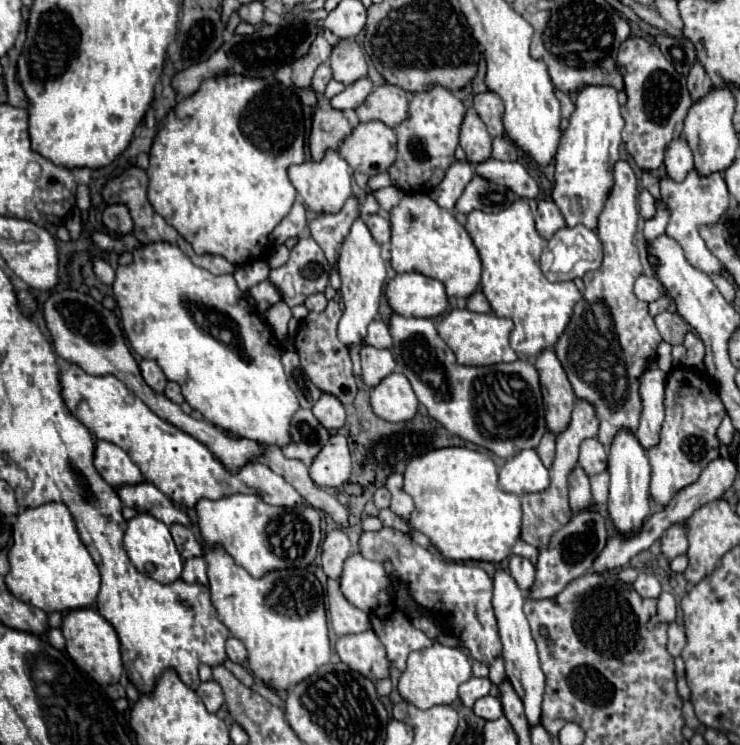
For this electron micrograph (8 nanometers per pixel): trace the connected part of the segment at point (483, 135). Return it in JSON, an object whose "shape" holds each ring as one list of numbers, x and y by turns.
{"shape":[[472,110,466,112,464,116,462,130,460,130,460,146,464,148,470,164,484,162,492,156,492,138,480,116,476,116,476,112]]}

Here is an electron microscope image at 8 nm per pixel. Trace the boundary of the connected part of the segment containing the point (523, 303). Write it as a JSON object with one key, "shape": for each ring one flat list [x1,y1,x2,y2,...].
{"shape":[[516,200,498,214,470,212,466,230,478,248,482,260,482,292,492,312,500,318,512,318,514,330,510,346,516,354,536,358,542,350,552,348,566,330,576,302,582,300,574,282,548,282,540,270,540,254,546,240,536,232,534,218,526,200]]}

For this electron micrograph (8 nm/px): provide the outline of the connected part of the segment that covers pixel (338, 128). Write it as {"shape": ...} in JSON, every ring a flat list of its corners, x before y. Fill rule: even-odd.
{"shape":[[318,108,314,112,312,132,310,132,312,160,320,162,328,150,338,150,350,132,352,132,352,126,340,110]]}

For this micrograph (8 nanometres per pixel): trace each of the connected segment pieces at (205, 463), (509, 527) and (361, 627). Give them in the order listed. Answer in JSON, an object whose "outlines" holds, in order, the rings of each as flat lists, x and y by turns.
{"outlines":[[[70,364,68,370,64,370,60,374,60,384,64,388,64,402,68,404,68,410,100,440,108,440,114,442,116,446,120,446,122,450,126,450,132,458,132,462,140,468,142,476,146,482,154,484,158,490,162,490,174,504,182,506,182,508,194,508,196,502,200,498,208,498,208,500,218,500,222,496,230,496,230,494,246,494,248,492,256,492,266,504,274,504,274,506,302,506,302,496,298,494,298,490,288,484,280,474,272,472,268,466,260,464,260,462,248,462,244,464,236,474,232,474,230,470,224,468,224,464,208,450,208,446,204,446,200,440,192,438,190,434,178,430,176,426,172,426,170,422,158,418,136,394,132,394,116,376,90,376,86,374,80,366]],[[467,446,440,448,440,450,432,450,432,452,428,452,428,454,416,458,416,460,412,460,412,462,408,464,406,472,404,472,404,490,412,496,414,506,416,506,414,512,412,512,412,516,410,516,410,524,412,524,418,532,422,532,424,536,428,536,430,542,432,542,432,546,436,546,438,552,440,552,446,560,452,560,452,562,478,560,478,562,492,562,492,564,498,564,498,562,502,562,504,558,508,558,508,556,512,554,512,546,514,546,516,540,520,538,520,522,522,522,520,498,518,498,516,494,508,494,508,492,502,492,502,490,498,488,498,470,496,470,496,464,492,462,492,458,490,458,488,454,484,453,491,452,484,448,474,449]],[[328,580,328,608,332,618,332,628,338,636,358,634,370,630,370,614,352,606,340,592,338,580]]]}

